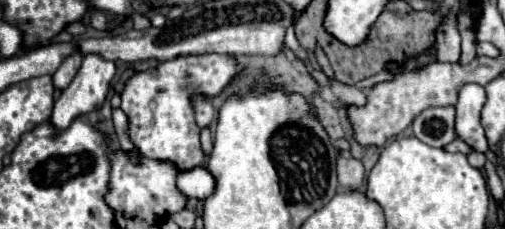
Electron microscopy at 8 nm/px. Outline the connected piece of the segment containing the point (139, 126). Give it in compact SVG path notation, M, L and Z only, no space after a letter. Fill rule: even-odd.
M205 53L183 55L171 61L163 61L157 67L135 73L125 83L121 93L121 109L129 119L129 139L147 159L169 161L179 171L191 171L195 167L207 167L209 157L201 148L200 131L195 123L195 109L189 95L217 97L243 69L233 55Z

